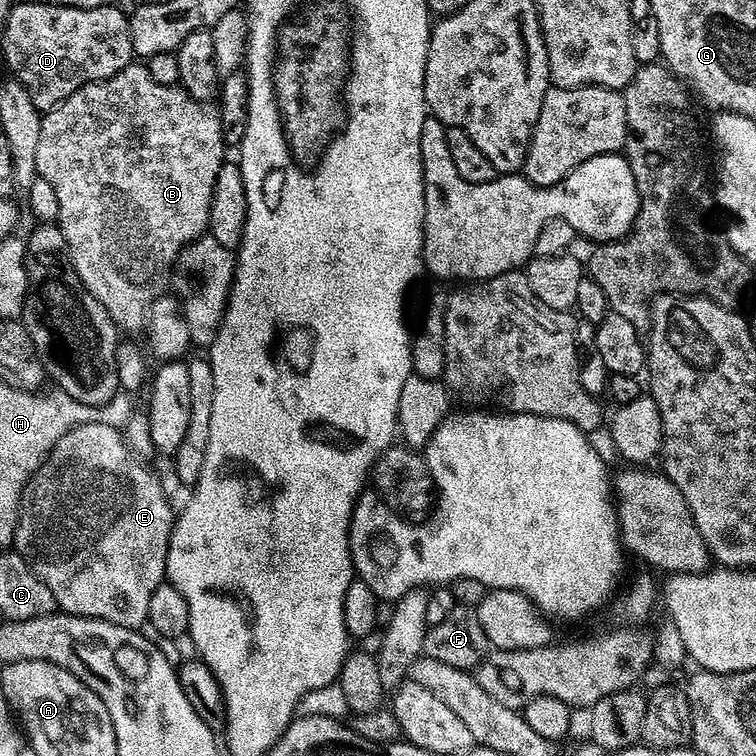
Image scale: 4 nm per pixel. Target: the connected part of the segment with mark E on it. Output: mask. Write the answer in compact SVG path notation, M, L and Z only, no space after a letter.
M83 424L67 432L53 446L52 452L44 459L44 465L34 473L31 482L24 487L24 494L20 497L20 517L16 523L14 548L19 552L20 557L36 571L38 578L42 578L46 586L50 586L56 599L56 607L61 613L69 616L89 616L123 628L139 629L147 621L150 594L154 594L154 590L158 590L158 586L166 580L164 571L174 523L174 508L172 512L172 504L168 501L168 496L164 493L159 478L144 464L147 463L128 447L121 429L109 424Z

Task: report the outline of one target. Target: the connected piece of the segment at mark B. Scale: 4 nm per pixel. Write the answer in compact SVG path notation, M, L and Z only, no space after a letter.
M133 62L127 64L118 74L93 84L82 86L70 94L56 108L43 113L40 118L40 133L38 134L38 158L36 159L36 174L46 178L54 191L58 193L60 206L60 219L58 227L68 243L68 255L80 281L102 302L102 306L110 314L110 318L121 329L136 332L145 327L148 318L148 308L154 303L157 296L165 291L170 277L175 269L176 260L180 251L187 244L191 244L208 230L210 206L214 194L214 184L218 178L218 170L226 163L226 145L220 129L220 118L211 107L205 106L201 101L189 96L183 88L179 92L168 92L171 86L162 86L150 78L147 67L143 63Z

